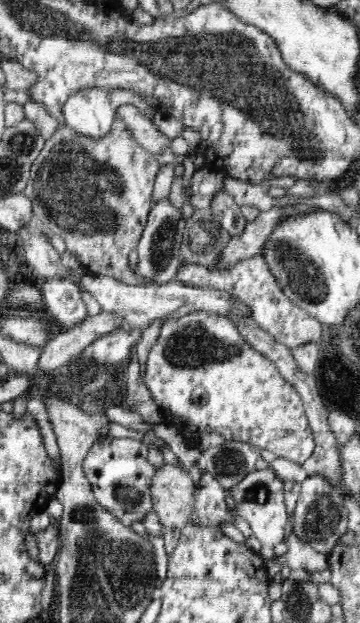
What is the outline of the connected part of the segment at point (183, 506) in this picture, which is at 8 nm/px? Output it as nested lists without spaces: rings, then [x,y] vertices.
[[[164,463],[156,471],[151,487],[153,510],[165,528],[183,528],[193,513],[195,483],[181,465]]]

